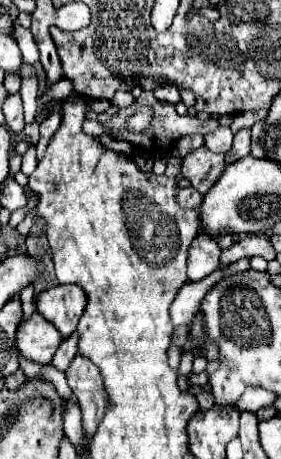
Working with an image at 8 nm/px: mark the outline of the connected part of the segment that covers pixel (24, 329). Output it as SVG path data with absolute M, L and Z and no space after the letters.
M33 312L33 316L23 318L17 330L17 348L19 354L25 360L39 362L39 364L51 364L51 358L61 344L61 334L47 322L39 312Z

